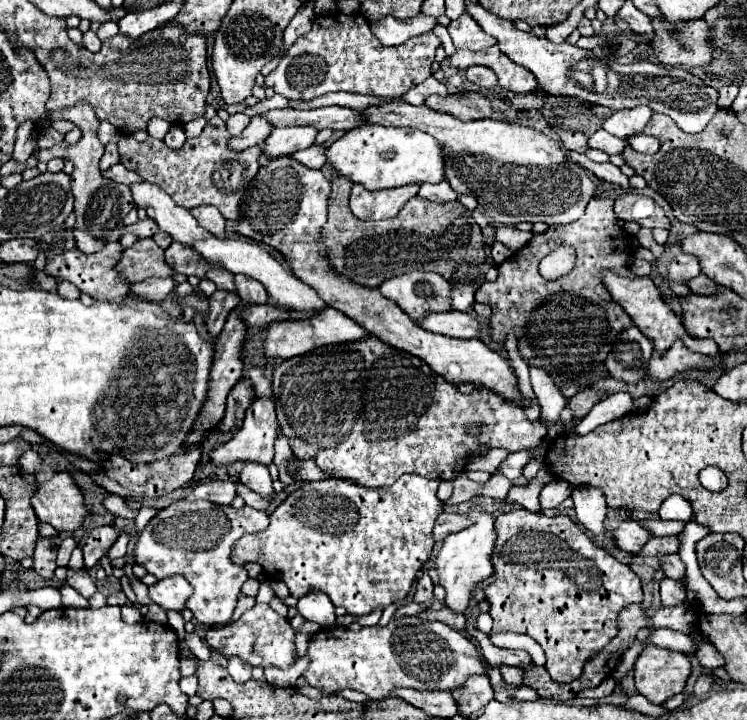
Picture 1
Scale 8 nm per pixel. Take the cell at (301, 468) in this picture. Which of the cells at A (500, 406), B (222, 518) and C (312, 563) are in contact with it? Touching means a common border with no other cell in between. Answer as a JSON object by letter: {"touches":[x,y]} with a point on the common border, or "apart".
{"A":{"touches":[300,457]},"B":"apart","C":{"touches":[316,479]}}

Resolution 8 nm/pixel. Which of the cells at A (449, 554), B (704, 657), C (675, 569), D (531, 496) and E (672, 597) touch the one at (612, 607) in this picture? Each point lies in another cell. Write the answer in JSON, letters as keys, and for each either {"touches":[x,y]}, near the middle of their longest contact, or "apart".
{"A":{"touches":[492,551]},"B":"apart","C":"apart","D":{"touches":[527,509]},"E":"apart"}

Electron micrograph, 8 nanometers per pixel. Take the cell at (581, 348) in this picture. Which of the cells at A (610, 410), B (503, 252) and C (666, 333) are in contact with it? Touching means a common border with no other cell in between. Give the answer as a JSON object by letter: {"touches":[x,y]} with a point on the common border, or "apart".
{"A":"apart","B":{"touches":[505,260]},"C":{"touches":[609,292]}}

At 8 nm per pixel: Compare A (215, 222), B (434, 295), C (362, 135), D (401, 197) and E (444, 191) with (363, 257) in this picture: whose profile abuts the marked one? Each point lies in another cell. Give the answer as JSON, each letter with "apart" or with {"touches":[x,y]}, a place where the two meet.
{"A":"apart","B":{"touches":[411,270]},"C":{"touches":[346,177]},"D":{"touches":[373,219]},"E":{"touches":[434,201]}}

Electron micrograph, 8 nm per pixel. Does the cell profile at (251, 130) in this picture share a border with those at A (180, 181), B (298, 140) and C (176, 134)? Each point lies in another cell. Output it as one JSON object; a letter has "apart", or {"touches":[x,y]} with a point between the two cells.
{"A":{"touches":[242,149]},"B":{"touches":[268,135]},"C":"apart"}

